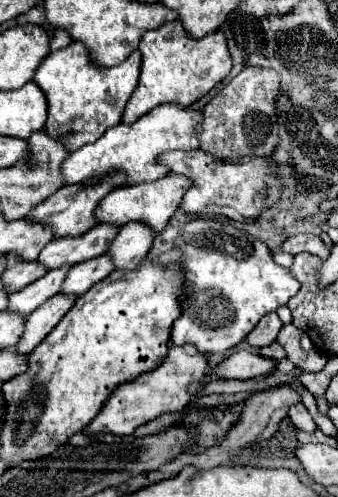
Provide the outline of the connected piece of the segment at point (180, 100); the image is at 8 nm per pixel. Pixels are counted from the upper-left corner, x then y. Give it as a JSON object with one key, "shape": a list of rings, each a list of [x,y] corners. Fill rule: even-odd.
{"shape":[[[176,20],[146,32],[138,50],[142,54],[140,80],[126,104],[122,124],[136,122],[140,116],[160,104],[176,104],[188,108],[192,102],[212,90],[220,80],[224,80],[232,70],[232,58],[222,32],[212,32],[200,40],[194,40],[184,34],[184,28]]]}

